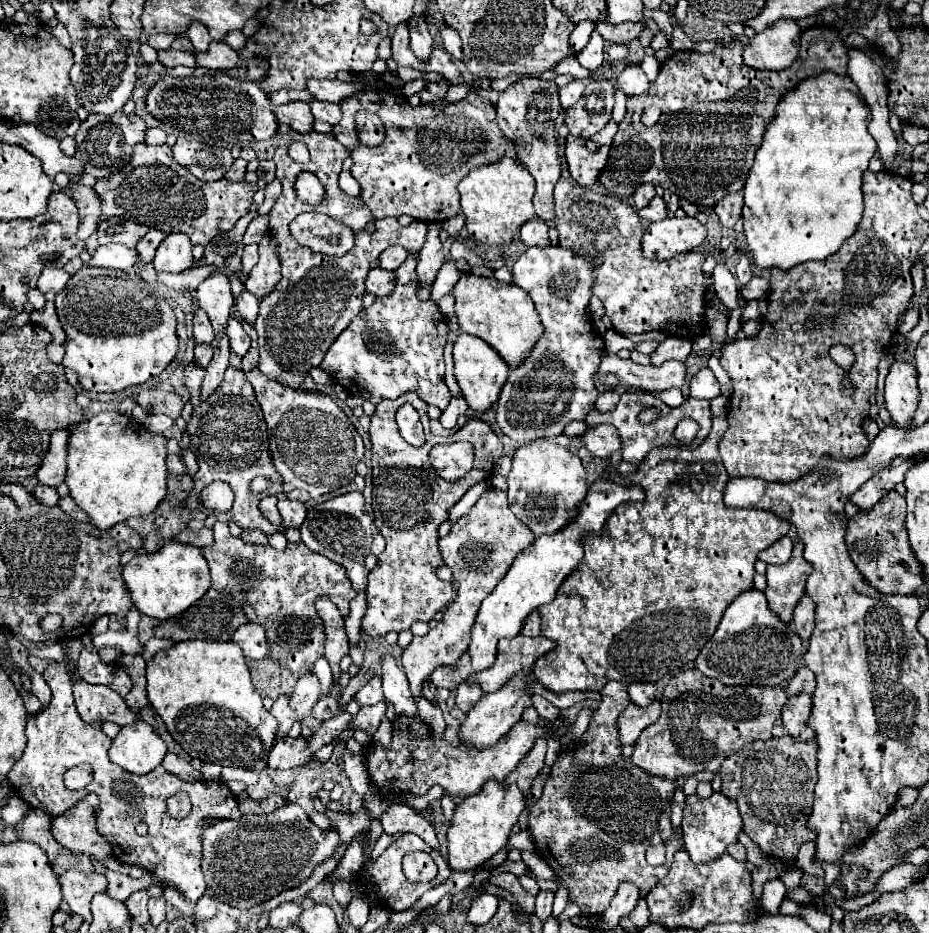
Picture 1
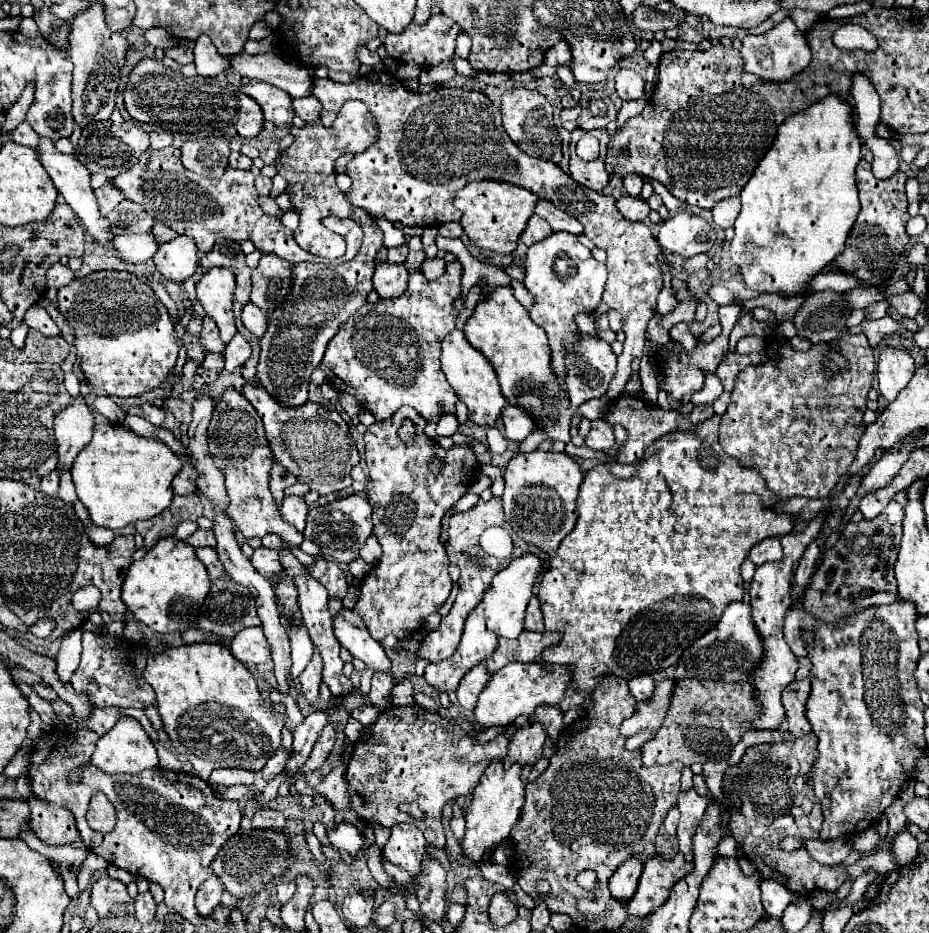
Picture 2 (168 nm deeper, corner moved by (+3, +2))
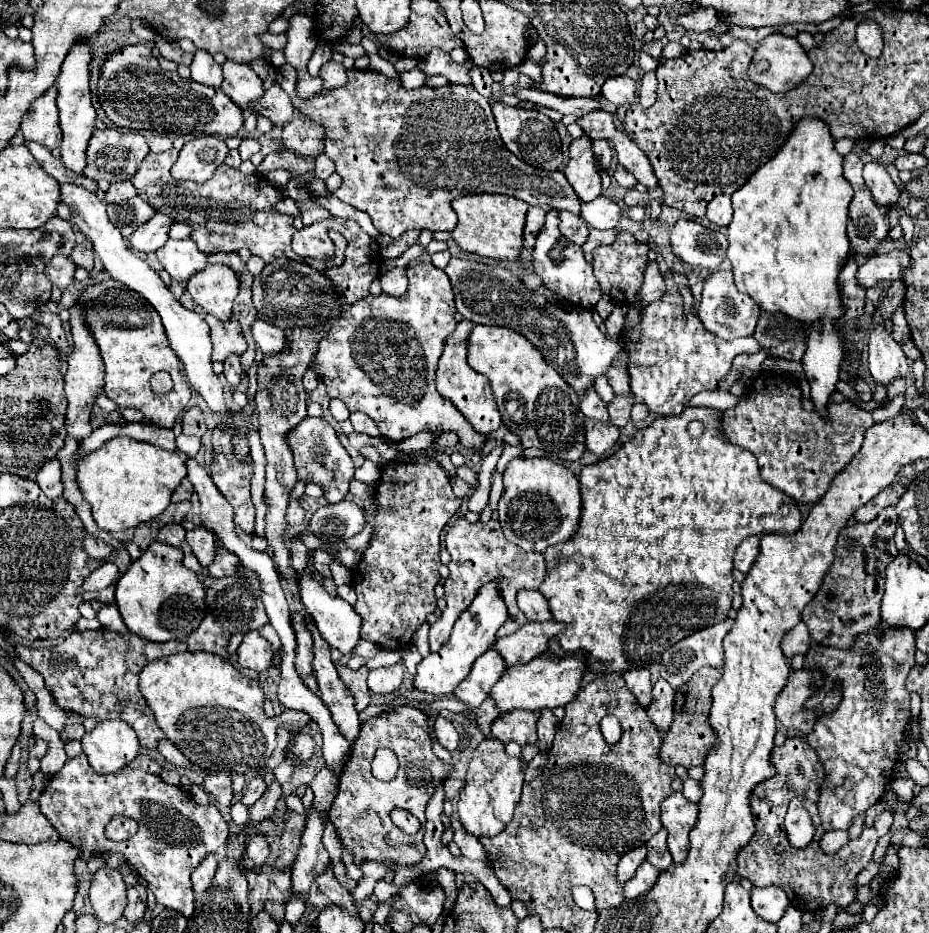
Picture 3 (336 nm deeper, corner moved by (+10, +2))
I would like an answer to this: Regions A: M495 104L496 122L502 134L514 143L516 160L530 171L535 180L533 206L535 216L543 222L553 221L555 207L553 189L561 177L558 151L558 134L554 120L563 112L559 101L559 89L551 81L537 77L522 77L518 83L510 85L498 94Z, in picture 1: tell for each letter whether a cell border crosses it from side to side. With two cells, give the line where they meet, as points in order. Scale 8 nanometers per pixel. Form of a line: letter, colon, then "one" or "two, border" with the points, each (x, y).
A: one

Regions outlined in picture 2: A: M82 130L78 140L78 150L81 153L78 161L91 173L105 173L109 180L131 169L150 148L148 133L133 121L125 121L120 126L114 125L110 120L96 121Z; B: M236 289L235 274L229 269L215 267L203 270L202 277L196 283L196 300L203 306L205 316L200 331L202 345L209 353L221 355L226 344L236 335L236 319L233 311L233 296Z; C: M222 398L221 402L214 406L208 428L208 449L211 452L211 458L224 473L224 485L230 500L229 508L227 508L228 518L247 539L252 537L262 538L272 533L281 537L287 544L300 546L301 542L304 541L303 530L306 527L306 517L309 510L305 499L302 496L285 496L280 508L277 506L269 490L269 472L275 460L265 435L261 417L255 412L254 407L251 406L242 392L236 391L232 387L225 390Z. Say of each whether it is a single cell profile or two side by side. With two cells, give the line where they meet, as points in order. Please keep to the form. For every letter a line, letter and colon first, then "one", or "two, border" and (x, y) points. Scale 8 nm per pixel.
A: one
B: two, border (205, 315), (208, 314), (213, 319), (221, 340), (225, 344)
C: two, border (280, 508), (280, 516), (287, 523), (302, 532)

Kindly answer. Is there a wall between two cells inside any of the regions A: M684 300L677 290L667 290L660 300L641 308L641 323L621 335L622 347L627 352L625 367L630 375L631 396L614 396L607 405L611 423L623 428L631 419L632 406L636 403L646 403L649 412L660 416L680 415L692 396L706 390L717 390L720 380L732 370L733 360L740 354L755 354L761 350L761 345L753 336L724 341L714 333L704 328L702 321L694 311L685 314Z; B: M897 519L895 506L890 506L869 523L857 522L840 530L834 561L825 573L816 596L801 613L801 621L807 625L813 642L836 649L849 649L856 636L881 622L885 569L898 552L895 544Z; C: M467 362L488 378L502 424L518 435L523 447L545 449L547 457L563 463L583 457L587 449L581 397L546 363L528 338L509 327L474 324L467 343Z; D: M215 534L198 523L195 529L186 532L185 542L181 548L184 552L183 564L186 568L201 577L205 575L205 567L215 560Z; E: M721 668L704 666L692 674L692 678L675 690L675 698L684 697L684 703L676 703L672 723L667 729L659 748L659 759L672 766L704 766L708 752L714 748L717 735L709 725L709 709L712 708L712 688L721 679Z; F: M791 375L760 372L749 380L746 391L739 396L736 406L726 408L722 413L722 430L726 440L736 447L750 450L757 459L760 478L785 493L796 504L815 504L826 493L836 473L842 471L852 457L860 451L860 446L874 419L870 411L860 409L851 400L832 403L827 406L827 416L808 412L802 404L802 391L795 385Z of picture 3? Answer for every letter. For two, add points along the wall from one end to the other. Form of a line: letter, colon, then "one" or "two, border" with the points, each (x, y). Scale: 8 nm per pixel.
A: one
B: one
C: one
D: two, border (185, 542), (194, 555), (204, 568)
E: one
F: one

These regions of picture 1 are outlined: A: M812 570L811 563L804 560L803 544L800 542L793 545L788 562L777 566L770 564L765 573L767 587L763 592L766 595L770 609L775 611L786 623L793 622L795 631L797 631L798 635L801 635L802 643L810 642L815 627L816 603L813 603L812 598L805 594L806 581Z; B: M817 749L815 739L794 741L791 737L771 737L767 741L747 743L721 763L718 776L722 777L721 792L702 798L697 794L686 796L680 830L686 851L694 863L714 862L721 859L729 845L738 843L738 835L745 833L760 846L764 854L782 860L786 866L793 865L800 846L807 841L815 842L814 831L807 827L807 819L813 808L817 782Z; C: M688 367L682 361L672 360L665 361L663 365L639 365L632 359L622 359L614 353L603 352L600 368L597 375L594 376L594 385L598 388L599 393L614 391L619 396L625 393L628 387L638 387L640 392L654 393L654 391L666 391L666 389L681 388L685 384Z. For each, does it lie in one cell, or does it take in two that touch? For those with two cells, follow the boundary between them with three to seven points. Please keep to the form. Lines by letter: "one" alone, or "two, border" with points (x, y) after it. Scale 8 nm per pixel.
A: two, border (805, 594), (797, 601), (793, 609), (793, 621)
B: two, border (720, 792), (723, 792), (735, 803), (741, 817), (743, 831)
C: one

